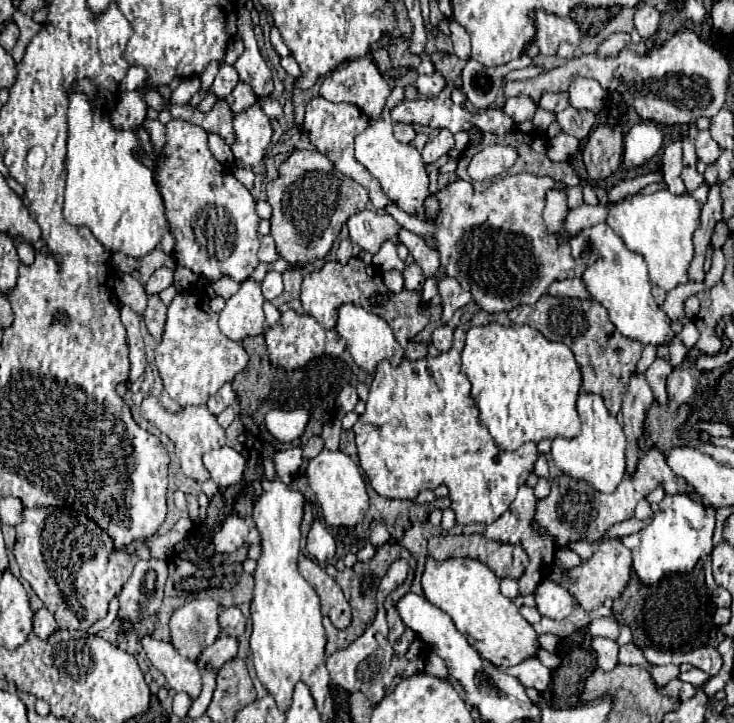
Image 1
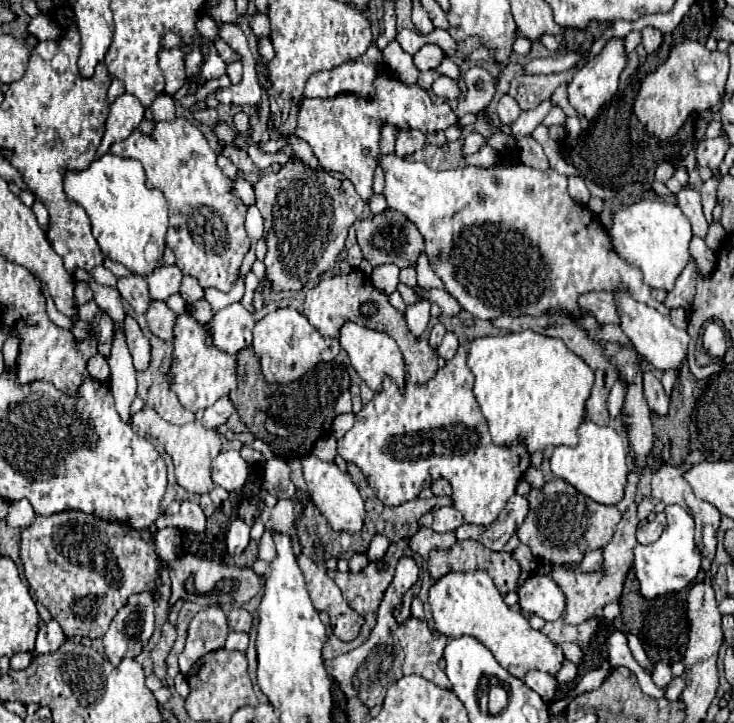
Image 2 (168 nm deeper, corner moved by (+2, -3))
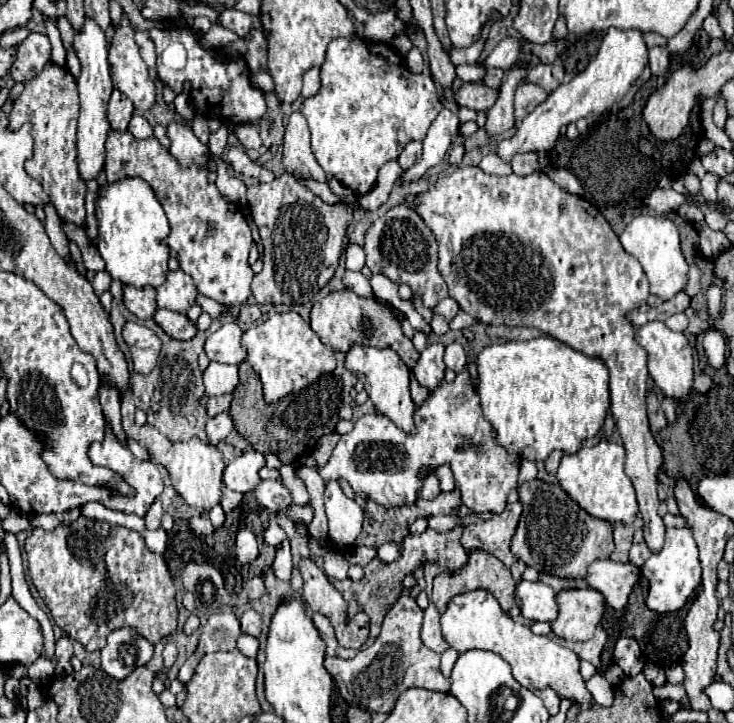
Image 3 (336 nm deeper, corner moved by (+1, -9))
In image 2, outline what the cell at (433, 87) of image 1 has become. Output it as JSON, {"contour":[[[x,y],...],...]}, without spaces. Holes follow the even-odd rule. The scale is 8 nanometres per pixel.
{"contour":[[[440,75],[440,77],[432,83],[432,91],[434,91],[438,97],[446,99],[446,101],[456,99],[456,97],[460,95],[460,89],[458,89],[456,81],[450,79],[450,77],[444,77],[444,75]]]}

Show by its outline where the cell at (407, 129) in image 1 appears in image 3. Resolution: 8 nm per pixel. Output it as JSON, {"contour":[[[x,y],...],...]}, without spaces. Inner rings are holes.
{"contour":[[[411,141],[411,143],[401,151],[397,163],[401,165],[401,169],[409,169],[409,167],[415,165],[415,161],[419,159],[419,155],[421,155],[421,143],[419,143],[419,141]]]}

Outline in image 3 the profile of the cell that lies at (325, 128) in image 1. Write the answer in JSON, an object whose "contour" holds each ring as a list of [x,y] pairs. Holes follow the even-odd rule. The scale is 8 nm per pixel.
{"contour":[[[357,35],[353,37],[337,37],[333,39],[329,45],[327,45],[327,55],[325,55],[325,61],[321,65],[321,89],[317,95],[313,97],[307,97],[299,111],[307,117],[307,123],[309,123],[309,129],[311,129],[311,149],[313,149],[313,155],[317,157],[317,163],[323,167],[323,171],[327,173],[327,177],[335,177],[339,179],[345,187],[349,187],[355,195],[365,195],[369,193],[369,189],[373,189],[375,181],[377,181],[377,173],[379,169],[387,163],[387,161],[393,161],[399,157],[401,149],[409,143],[409,141],[423,141],[429,125],[433,123],[433,119],[439,115],[439,111],[443,109],[441,101],[439,101],[439,95],[437,95],[437,89],[433,85],[433,79],[429,73],[411,73],[407,67],[405,67],[405,57],[389,43],[373,43],[373,41],[365,41]]]}

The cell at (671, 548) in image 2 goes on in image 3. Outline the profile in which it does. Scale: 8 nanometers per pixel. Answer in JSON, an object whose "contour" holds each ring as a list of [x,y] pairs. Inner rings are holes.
{"contour":[[[667,529],[661,553],[651,555],[641,567],[641,573],[649,581],[649,595],[647,595],[649,609],[657,613],[671,613],[683,609],[685,603],[695,593],[695,589],[701,585],[701,563],[691,529]]]}

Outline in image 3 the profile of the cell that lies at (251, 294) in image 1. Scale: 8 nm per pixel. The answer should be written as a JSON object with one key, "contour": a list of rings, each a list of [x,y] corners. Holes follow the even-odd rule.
{"contour":[[[235,321],[225,323],[219,331],[215,331],[213,335],[207,337],[207,341],[205,341],[207,357],[217,363],[239,365],[247,357],[245,349],[241,347],[241,335],[243,335],[243,331]]]}

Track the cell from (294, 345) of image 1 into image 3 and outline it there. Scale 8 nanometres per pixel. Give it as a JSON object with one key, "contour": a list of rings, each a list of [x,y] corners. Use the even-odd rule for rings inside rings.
{"contour":[[[275,313],[265,323],[247,329],[241,337],[241,345],[247,351],[247,361],[261,377],[263,395],[267,403],[277,403],[293,391],[315,383],[323,373],[335,371],[333,349],[323,345],[311,325],[301,319],[299,313]]]}

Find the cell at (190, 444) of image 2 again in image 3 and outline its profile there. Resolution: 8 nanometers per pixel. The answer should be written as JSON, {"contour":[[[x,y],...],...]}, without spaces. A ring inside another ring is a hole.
{"contour":[[[127,391],[123,401],[121,401],[121,415],[123,415],[125,433],[131,439],[135,439],[141,447],[147,449],[153,463],[159,463],[169,471],[169,477],[171,477],[171,483],[173,483],[175,491],[183,497],[183,501],[189,507],[195,507],[195,509],[201,509],[201,511],[213,509],[221,501],[221,477],[223,477],[223,469],[225,469],[221,451],[211,443],[201,443],[197,437],[193,437],[187,443],[173,443],[151,425],[139,427],[139,425],[133,423],[131,407],[135,407],[135,403],[133,403],[131,393]]]}

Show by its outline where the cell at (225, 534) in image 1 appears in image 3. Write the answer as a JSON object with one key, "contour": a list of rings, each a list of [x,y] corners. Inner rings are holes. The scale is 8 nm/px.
{"contour":[[[241,529],[237,535],[237,559],[241,563],[253,563],[259,557],[257,539],[249,529]]]}

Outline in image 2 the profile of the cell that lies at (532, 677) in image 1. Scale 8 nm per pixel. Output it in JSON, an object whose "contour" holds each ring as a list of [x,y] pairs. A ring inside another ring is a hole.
{"contour":[[[528,671],[522,679],[532,691],[536,691],[544,701],[550,701],[556,693],[556,679],[544,671]]]}

